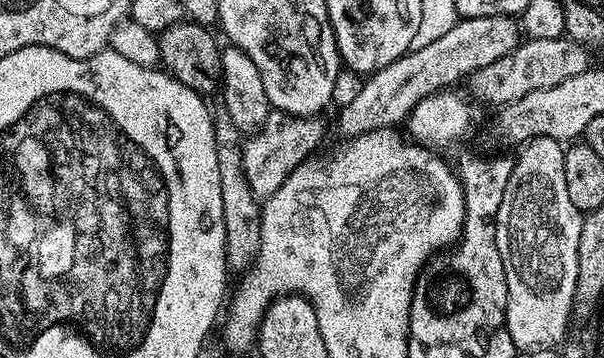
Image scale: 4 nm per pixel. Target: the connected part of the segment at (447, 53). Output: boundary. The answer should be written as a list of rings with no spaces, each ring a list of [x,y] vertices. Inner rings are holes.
[[[468,16],[459,19],[436,42],[415,48],[379,72],[365,77],[366,85],[347,102],[338,116],[338,128],[343,137],[363,136],[381,128],[401,125],[410,112],[428,94],[449,89],[458,79],[468,78],[476,70],[504,58],[520,43],[520,24],[513,16]]]

